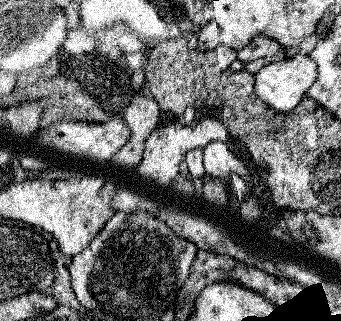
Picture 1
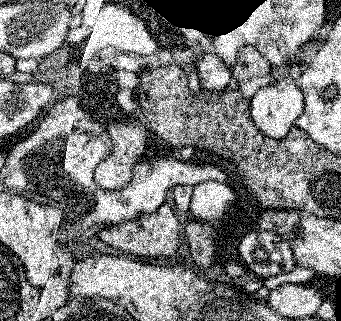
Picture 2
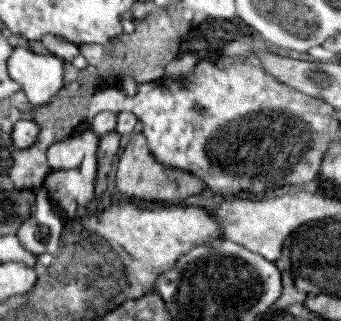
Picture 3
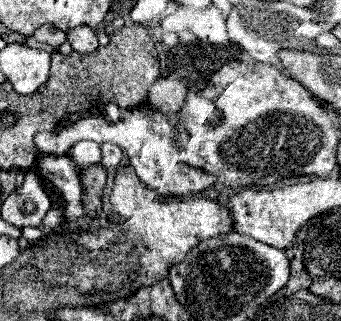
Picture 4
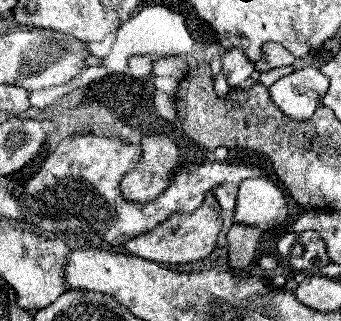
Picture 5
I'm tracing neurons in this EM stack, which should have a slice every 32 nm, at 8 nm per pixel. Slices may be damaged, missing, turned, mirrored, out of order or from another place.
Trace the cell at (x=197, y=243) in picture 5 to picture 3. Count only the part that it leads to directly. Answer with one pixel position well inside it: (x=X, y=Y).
(x=137, y=173)

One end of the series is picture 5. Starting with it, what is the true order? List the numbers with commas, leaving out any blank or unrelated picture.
5, 2, 1, 4, 3

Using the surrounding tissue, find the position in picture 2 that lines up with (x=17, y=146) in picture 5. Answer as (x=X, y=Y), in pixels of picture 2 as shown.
(x=14, y=111)

